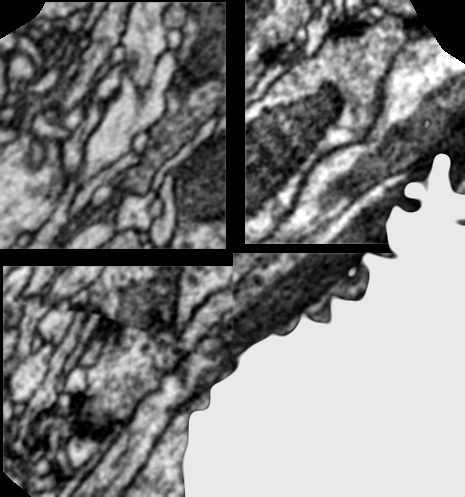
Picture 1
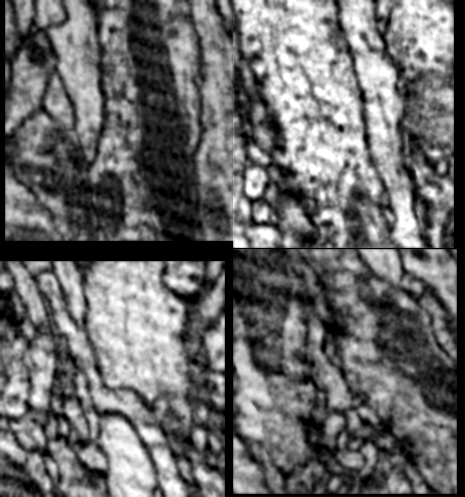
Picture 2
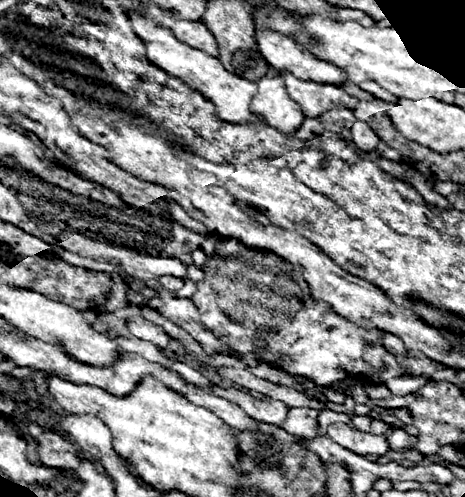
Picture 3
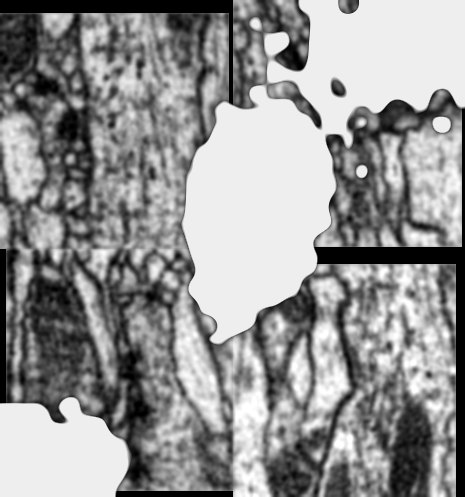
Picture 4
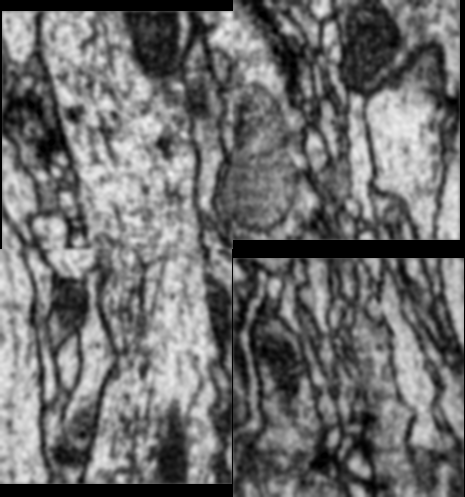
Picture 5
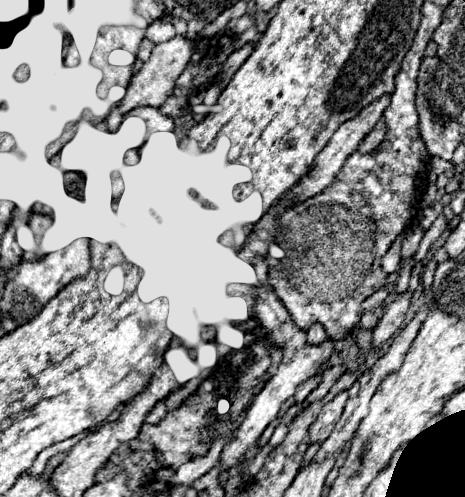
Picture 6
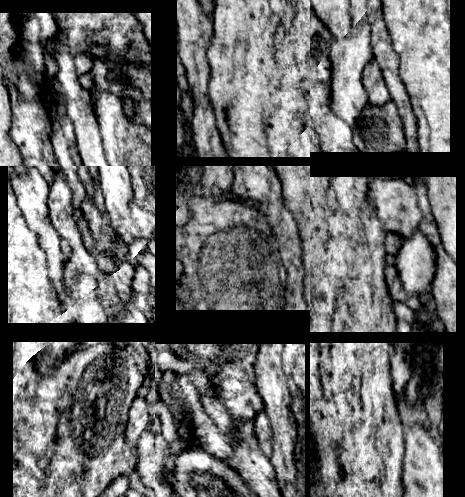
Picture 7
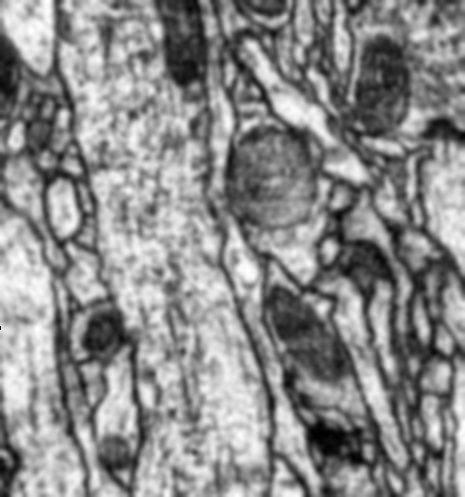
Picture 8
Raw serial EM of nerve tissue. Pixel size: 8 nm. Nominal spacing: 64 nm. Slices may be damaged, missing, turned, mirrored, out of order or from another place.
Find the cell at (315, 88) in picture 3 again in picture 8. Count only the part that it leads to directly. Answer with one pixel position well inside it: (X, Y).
(63, 206)

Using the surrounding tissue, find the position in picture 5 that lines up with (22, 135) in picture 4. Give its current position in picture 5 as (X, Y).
(6, 150)

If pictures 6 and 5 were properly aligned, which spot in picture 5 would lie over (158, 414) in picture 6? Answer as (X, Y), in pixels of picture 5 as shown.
(259, 424)

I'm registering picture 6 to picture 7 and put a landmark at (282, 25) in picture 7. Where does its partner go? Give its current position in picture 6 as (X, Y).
(29, 387)

